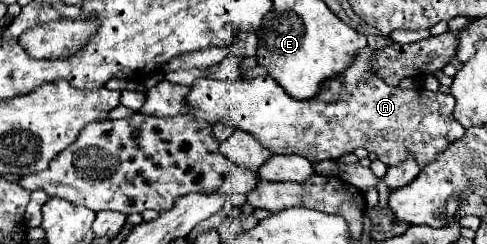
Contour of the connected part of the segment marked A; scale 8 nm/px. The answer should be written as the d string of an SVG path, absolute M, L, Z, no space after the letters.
M370 46L358 50L352 64L344 72L324 80L320 92L310 100L292 100L270 76L256 76L252 80L240 78L236 82L200 78L188 94L188 104L194 108L190 114L196 120L212 124L228 120L234 128L256 136L258 142L274 154L298 154L312 164L336 160L356 148L366 148L386 166L398 166L412 154L424 168L428 162L434 162L444 148L466 134L460 122L454 122L454 98L442 92L388 86L382 78L372 74L374 52Z

